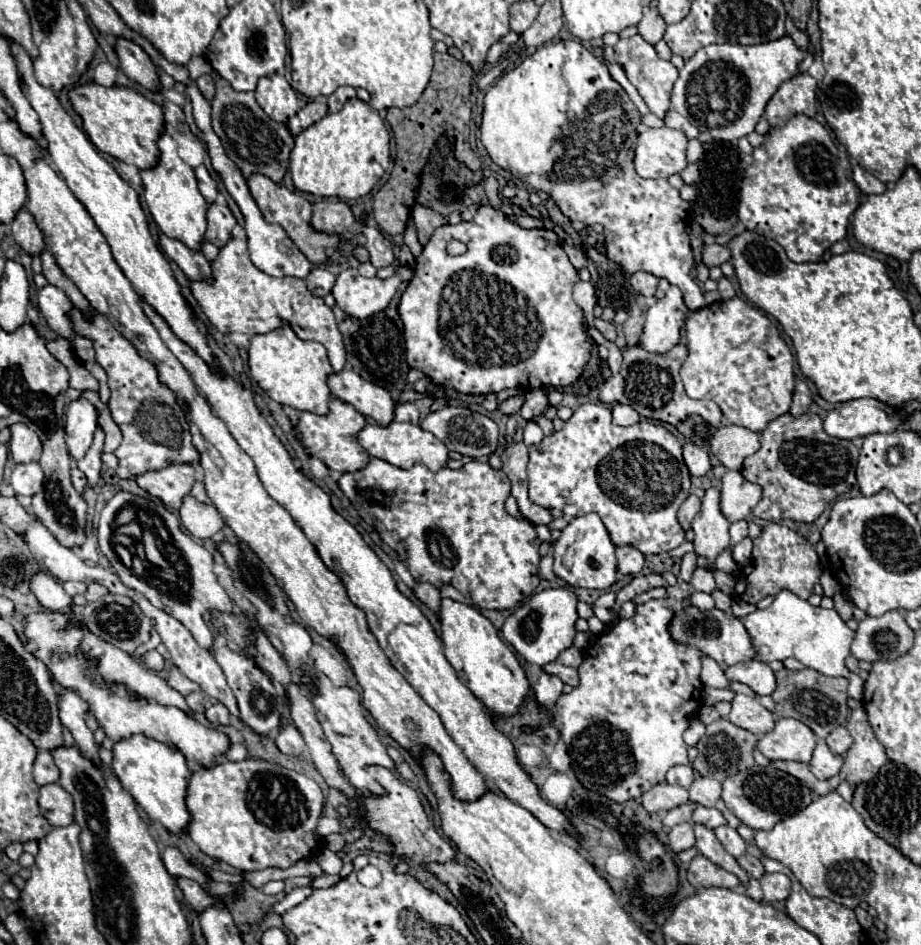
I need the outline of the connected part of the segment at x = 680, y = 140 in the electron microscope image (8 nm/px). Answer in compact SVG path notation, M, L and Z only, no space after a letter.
M646 127L638 133L634 165L640 177L670 177L680 173L686 163L686 135L670 127Z

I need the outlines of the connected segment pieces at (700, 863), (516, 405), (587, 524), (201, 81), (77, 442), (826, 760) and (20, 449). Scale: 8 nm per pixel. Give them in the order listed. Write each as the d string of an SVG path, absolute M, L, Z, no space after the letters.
M696 855L688 867L688 883L696 889L700 887L726 887L736 889L740 885L738 877L724 871L722 867L708 861L704 855Z
M516 395L516 397L510 397L510 399L502 401L502 403L498 405L498 411L500 411L500 413L506 413L506 415L514 415L514 413L520 411L522 403L524 403L524 395Z
M588 513L582 517L572 519L564 529L560 539L554 543L554 573L564 579L568 585L574 587L586 587L586 589L608 589L616 577L616 555L614 555L614 543L610 541L610 535L602 523L602 519L596 513Z
M210 75L198 77L198 79L196 79L196 85L198 85L198 89L202 91L202 95L204 95L208 101L214 97L214 79L212 79Z
M76 399L66 409L66 445L74 461L82 459L92 445L96 431L96 411L86 399Z
M818 741L812 761L810 761L810 769L818 779L830 779L834 775L838 775L842 767L842 755L832 753L824 741Z
M14 423L10 425L10 433L12 433L12 439L8 443L8 449L14 463L32 463L40 459L42 443L30 427L22 423Z

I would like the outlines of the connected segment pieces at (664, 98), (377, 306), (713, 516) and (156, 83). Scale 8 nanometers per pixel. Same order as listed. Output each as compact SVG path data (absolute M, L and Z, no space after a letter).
M640 35L620 39L614 47L604 47L604 55L610 63L618 63L624 69L628 81L638 89L638 93L644 99L644 103L648 105L648 109L654 115L658 115L660 119L664 119L666 111L670 109L670 91L672 91L674 81L678 79L678 69L670 61L660 59L656 55L654 47L650 43L646 43Z
M344 269L336 277L332 295L344 313L366 319L388 307L402 281L406 281L406 273L400 269L388 279L362 277L356 269Z
M710 487L702 499L702 509L692 521L694 553L714 561L724 549L730 547L728 519L720 511L720 491Z
M128 39L116 41L116 53L120 59L120 69L136 83L150 91L160 91L160 77L158 69L152 63L152 59L146 55L144 49L140 49L136 43Z

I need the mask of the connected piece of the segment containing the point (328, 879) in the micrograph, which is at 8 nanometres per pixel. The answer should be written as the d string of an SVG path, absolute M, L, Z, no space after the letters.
M320 875L320 877L314 877L310 883L308 883L308 887L310 889L322 889L322 887L332 887L334 883L338 883L340 881L340 877L338 875Z

